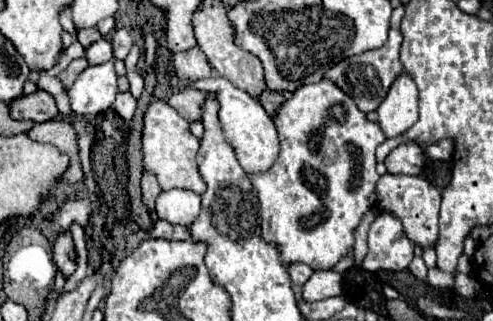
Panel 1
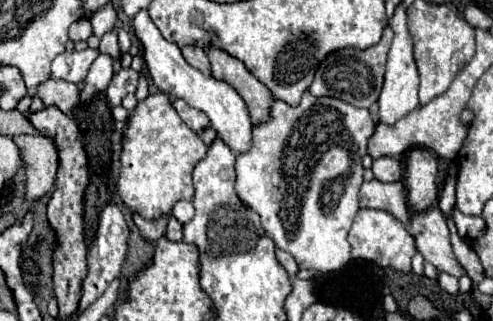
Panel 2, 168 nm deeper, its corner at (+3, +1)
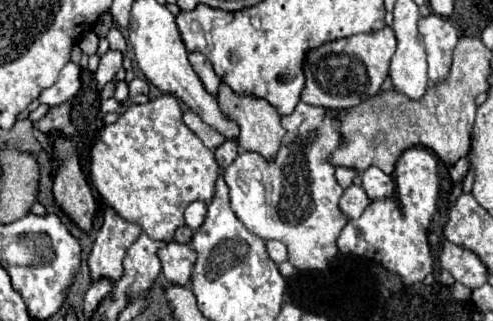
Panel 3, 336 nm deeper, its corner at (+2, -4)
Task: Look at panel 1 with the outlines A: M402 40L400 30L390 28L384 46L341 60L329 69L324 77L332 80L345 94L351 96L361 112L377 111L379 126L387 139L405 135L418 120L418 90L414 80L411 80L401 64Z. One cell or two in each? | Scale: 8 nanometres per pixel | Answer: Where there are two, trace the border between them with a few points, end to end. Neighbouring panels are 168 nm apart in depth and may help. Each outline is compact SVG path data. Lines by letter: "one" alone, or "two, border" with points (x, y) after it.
A: two, border (404, 71), (391, 84), (386, 95), (376, 107), (377, 110)

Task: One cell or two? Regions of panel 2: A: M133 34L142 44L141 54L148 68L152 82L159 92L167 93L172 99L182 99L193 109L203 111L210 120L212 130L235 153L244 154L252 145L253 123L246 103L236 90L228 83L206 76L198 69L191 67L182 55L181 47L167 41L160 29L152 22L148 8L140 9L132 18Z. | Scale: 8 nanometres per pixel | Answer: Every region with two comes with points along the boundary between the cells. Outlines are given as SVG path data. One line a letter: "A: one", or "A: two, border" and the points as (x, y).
A: one

